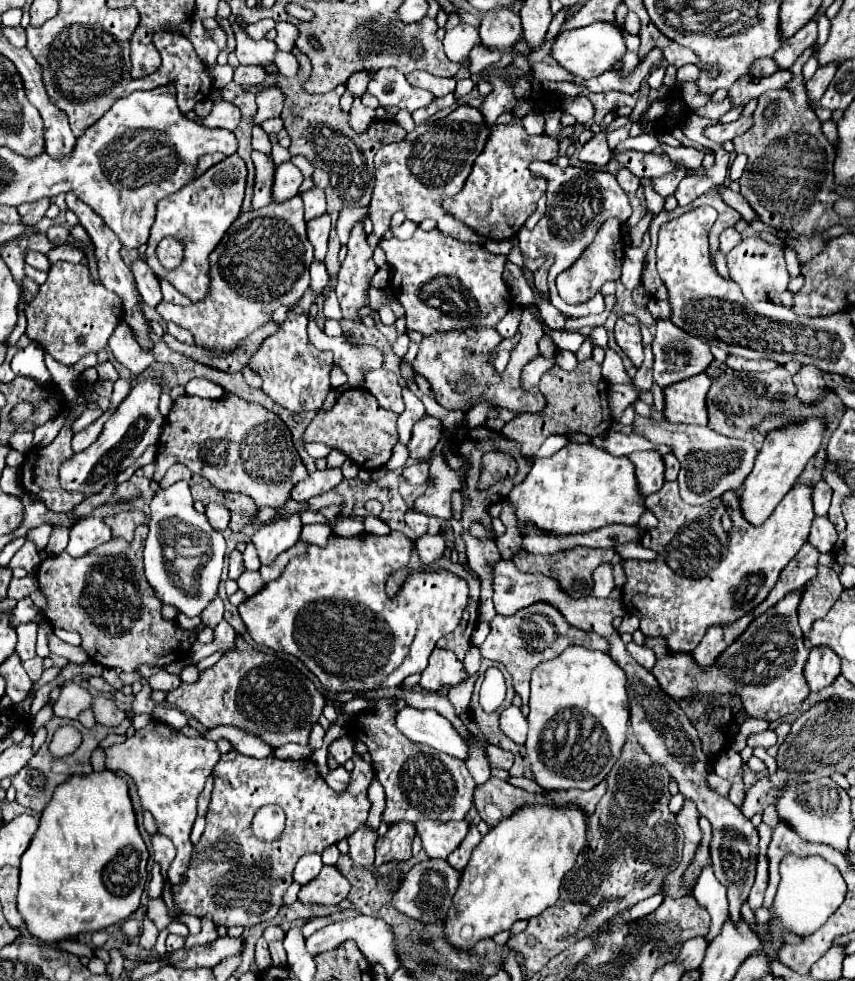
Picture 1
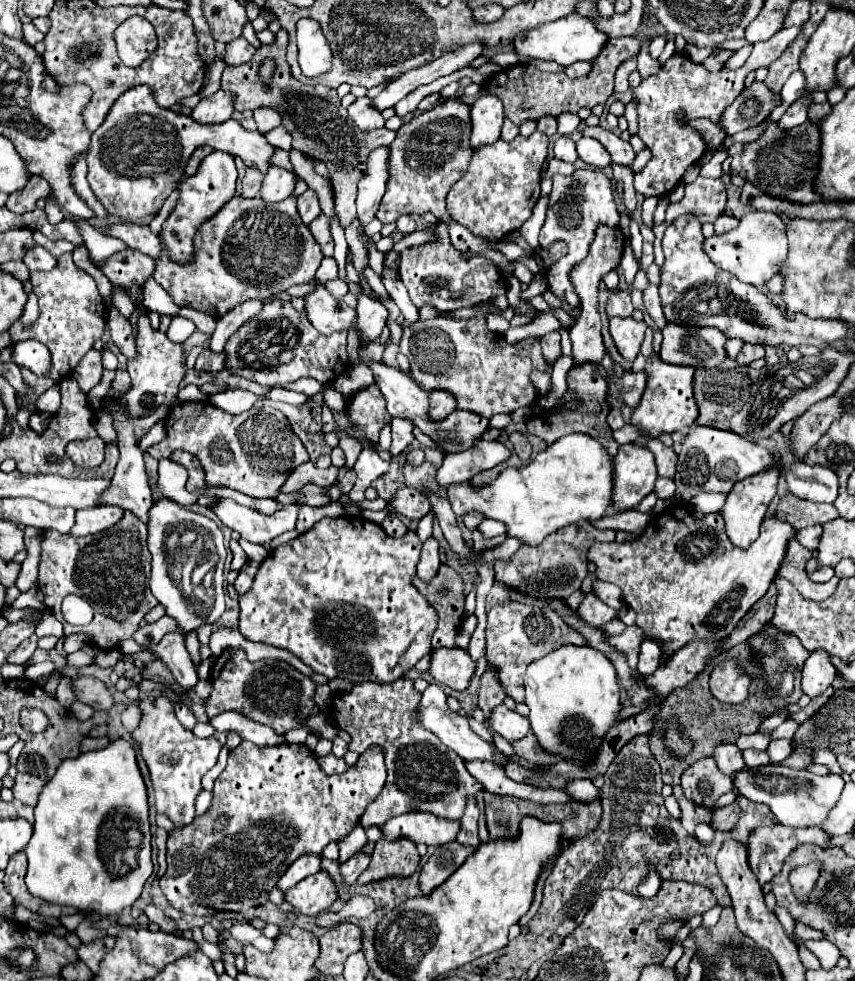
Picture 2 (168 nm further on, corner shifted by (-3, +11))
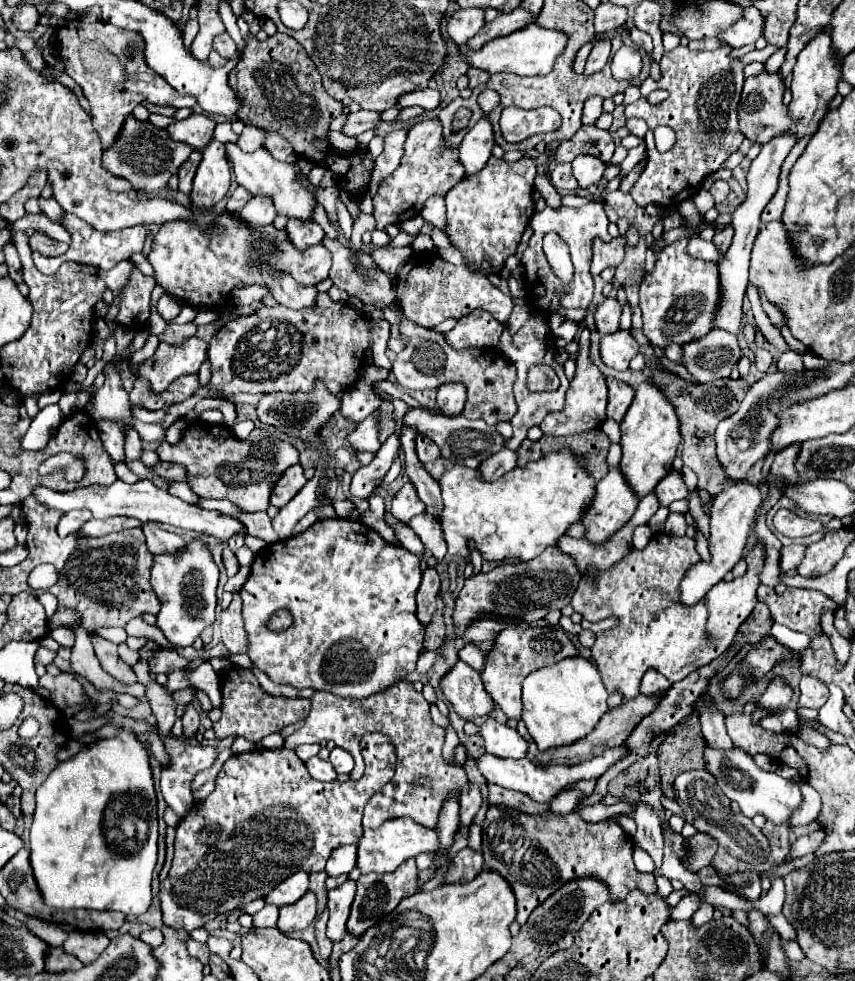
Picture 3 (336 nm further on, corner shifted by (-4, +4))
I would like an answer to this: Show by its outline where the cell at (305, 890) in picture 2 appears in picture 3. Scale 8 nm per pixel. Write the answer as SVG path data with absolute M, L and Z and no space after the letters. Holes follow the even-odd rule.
M313 892L303 894L295 904L279 908L279 920L277 928L281 932L293 932L293 930L305 930L317 916L317 900Z

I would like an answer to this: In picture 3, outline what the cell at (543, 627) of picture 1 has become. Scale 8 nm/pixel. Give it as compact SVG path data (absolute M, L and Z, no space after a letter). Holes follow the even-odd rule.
M509 626L495 638L495 644L489 654L489 660L485 662L481 680L485 690L491 694L495 704L505 712L505 716L519 720L521 718L521 682L525 680L525 676L537 668L551 666L553 662L559 662L571 656L577 656L577 648L573 646L569 636L567 636L567 644L557 644L557 642L545 642L541 638L535 638L533 630L521 630L521 628Z

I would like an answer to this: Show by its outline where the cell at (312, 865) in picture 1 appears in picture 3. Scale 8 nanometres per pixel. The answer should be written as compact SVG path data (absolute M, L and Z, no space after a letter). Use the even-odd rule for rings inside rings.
M293 874L291 878L287 878L287 882L281 882L275 890L271 890L263 900L265 904L273 904L273 906L287 906L287 904L295 904L305 892L309 890L309 874Z

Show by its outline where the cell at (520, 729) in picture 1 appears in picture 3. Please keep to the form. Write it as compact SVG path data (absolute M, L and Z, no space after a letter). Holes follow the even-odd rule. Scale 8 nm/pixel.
M487 718L481 726L481 736L485 738L487 754L499 758L523 758L527 754L527 742L519 736L515 728L509 728L495 718Z

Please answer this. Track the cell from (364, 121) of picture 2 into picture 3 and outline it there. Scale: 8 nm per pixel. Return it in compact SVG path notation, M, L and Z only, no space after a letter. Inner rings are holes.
M329 132L327 138L329 138L329 142L331 142L331 146L333 146L333 150L337 154L351 154L351 152L355 152L355 146L357 146L355 138L343 138L339 132Z

